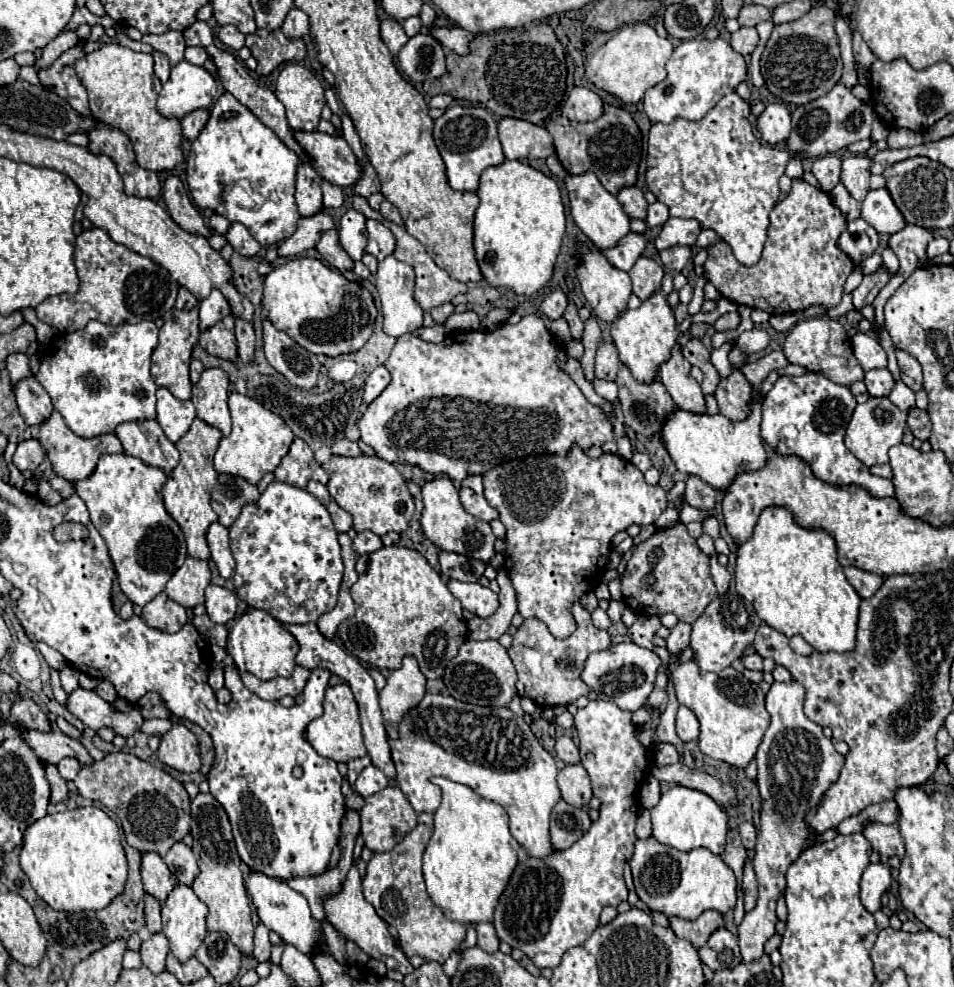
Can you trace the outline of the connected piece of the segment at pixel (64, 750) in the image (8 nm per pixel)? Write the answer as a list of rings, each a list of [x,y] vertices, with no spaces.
[[[15,728],[15,730],[45,764],[59,764],[59,760],[67,756],[75,756],[81,764],[93,762],[93,758],[87,754],[83,744],[79,740],[65,736],[61,730],[55,730],[55,732],[39,732],[39,730],[27,730],[27,728]]]

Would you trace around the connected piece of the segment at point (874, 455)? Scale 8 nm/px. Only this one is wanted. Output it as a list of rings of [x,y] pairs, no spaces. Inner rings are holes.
[[[869,398],[865,404],[857,404],[853,418],[847,426],[845,434],[845,446],[865,464],[887,464],[889,462],[889,448],[895,444],[901,444],[903,430],[907,424],[907,414],[901,412],[895,404],[891,404],[889,398]]]

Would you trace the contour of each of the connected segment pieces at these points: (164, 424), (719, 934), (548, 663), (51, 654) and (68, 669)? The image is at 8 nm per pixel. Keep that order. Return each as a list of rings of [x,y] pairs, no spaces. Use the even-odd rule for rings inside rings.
[[[157,388],[157,422],[171,442],[177,442],[189,430],[193,418],[191,400],[179,400],[167,388]]]
[[[719,928],[711,934],[705,946],[699,948],[701,962],[707,964],[711,970],[725,970],[733,968],[741,962],[737,936],[733,936],[727,928]]]
[[[573,602],[571,614],[575,618],[575,632],[569,638],[555,638],[547,626],[537,618],[527,618],[517,632],[513,634],[513,646],[509,648],[509,656],[515,664],[515,670],[519,674],[517,682],[517,694],[521,698],[531,698],[539,706],[569,706],[577,702],[579,696],[589,694],[589,686],[581,680],[581,672],[585,666],[585,660],[591,652],[605,650],[611,646],[611,638],[607,630],[599,630],[591,622],[591,614],[579,604]]]
[[[35,642],[35,648],[43,654],[43,658],[45,658],[45,662],[51,666],[51,668],[55,668],[55,670],[61,670],[67,662],[65,662],[65,658],[57,652],[57,650],[53,650],[53,648],[49,648],[47,644],[43,644],[43,642]]]
[[[65,666],[61,670],[61,686],[65,692],[73,692],[79,686],[79,670],[73,666]]]

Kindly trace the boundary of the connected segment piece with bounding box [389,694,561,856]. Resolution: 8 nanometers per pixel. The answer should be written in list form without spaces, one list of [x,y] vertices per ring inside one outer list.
[[[425,694],[425,698],[411,708],[399,722],[399,738],[389,738],[391,758],[395,764],[395,780],[415,812],[435,812],[441,803],[439,786],[429,780],[429,776],[443,776],[453,782],[471,786],[479,796],[491,800],[505,808],[511,818],[513,838],[529,852],[529,856],[547,856],[553,852],[549,842],[549,814],[551,808],[561,798],[557,788],[557,764],[553,756],[539,744],[529,724],[513,714],[509,708],[487,708],[465,704],[453,696]]]

